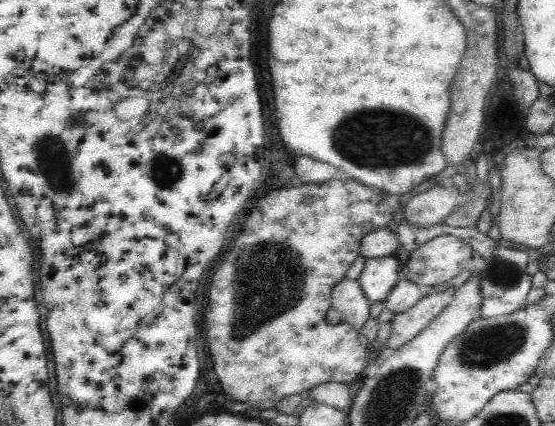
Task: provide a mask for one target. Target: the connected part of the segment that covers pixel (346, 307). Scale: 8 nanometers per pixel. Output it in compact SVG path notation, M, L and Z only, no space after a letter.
M344 277L340 282L336 282L330 292L330 302L332 307L340 310L342 320L357 331L370 317L370 302L357 280Z

